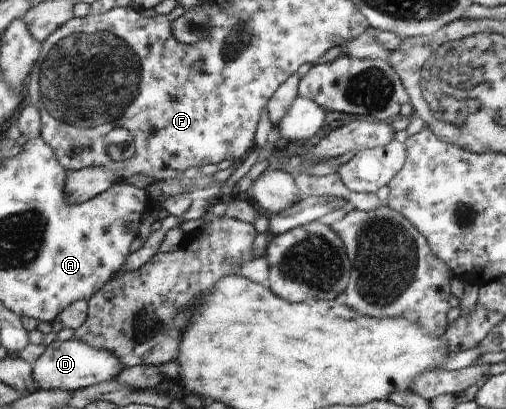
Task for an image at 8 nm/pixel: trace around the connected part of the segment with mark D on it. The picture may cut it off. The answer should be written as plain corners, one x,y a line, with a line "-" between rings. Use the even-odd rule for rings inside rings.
77,339
51,342
32,366
31,377
36,383
36,389
43,391
52,389
75,391
88,388
95,384
115,380
115,377
125,368
115,353
98,350
96,347
90,346
88,342
77,341

